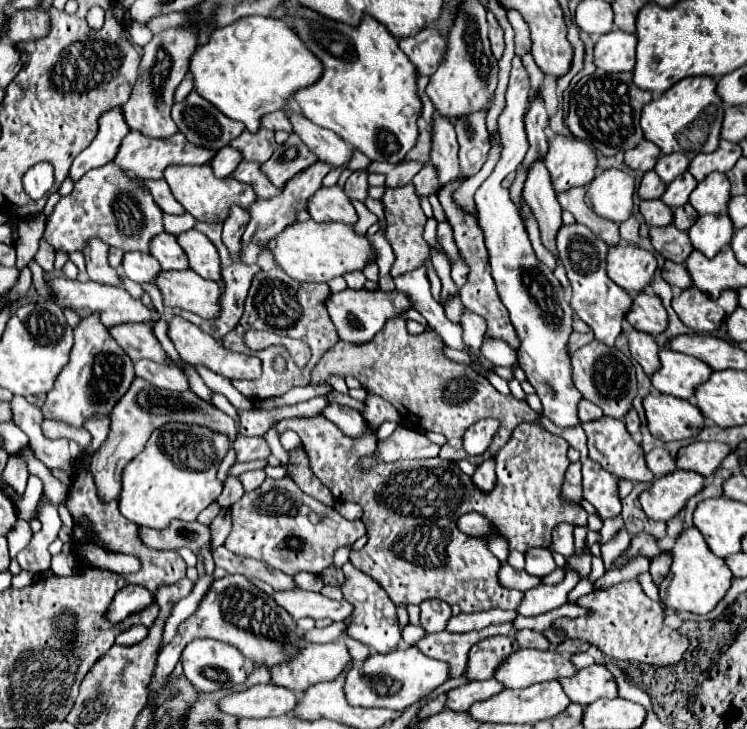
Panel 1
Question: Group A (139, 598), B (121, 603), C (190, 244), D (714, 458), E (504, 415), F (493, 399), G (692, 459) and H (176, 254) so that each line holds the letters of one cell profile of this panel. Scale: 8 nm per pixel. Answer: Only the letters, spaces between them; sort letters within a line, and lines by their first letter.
A B
C
D G
E F
H

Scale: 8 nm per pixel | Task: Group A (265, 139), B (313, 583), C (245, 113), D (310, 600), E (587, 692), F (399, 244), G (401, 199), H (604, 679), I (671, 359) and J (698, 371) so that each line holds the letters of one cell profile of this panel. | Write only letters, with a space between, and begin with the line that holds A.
A
B
C
D
E H
F G
I J

